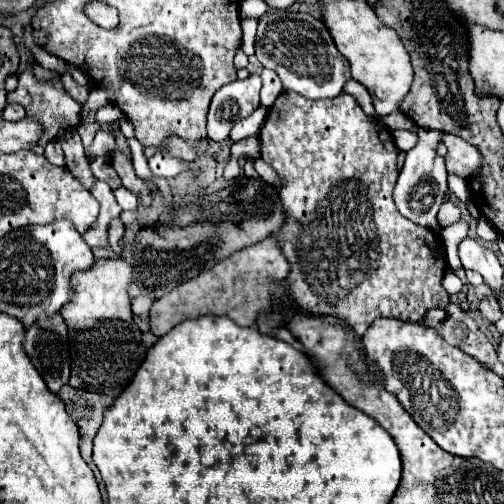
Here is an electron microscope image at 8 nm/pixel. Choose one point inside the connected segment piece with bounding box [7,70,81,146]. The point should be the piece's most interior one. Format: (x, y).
(47, 102)

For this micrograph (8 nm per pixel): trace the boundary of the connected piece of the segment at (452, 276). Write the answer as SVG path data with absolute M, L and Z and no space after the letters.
M447 272L445 274L445 280L443 280L443 286L445 286L445 290L449 294L457 294L463 284L461 284L461 280L459 280L459 276L455 272Z

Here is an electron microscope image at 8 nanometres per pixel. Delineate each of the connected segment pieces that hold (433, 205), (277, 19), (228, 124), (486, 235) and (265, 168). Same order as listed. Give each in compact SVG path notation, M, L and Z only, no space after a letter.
M419 128L417 130L417 146L407 152L403 170L399 172L399 180L393 192L397 210L409 218L415 224L421 224L425 228L431 228L433 232L439 232L441 226L437 222L437 210L443 204L443 196L447 192L447 170L443 156L437 154L437 144L441 144L443 132L433 128Z
M271 10L261 16L255 56L265 68L271 68L279 74L285 90L299 92L309 100L325 100L341 94L343 84L351 78L349 62L339 54L325 22L305 12Z
M251 74L245 80L235 80L219 88L211 100L207 116L207 136L213 142L225 140L237 120L251 116L261 106L259 90L261 90L259 74Z
M481 216L479 218L479 226L477 226L477 236L483 238L483 240L497 240L499 232L497 232L497 228L487 218Z
M255 158L255 170L257 170L257 174L265 180L265 182L269 182L269 184L273 184L273 186L281 186L281 178L279 178L279 174L269 166L269 164L265 164L261 158Z

